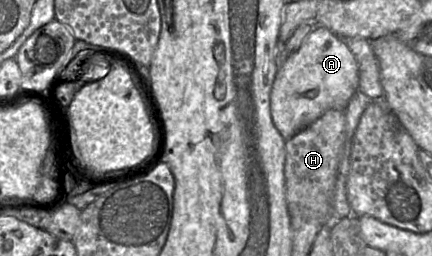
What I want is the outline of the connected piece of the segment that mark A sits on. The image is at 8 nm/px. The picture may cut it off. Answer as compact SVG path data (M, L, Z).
M315 24L301 47L278 69L270 93L273 124L287 141L331 109L345 110L359 88L357 61L344 40Z

